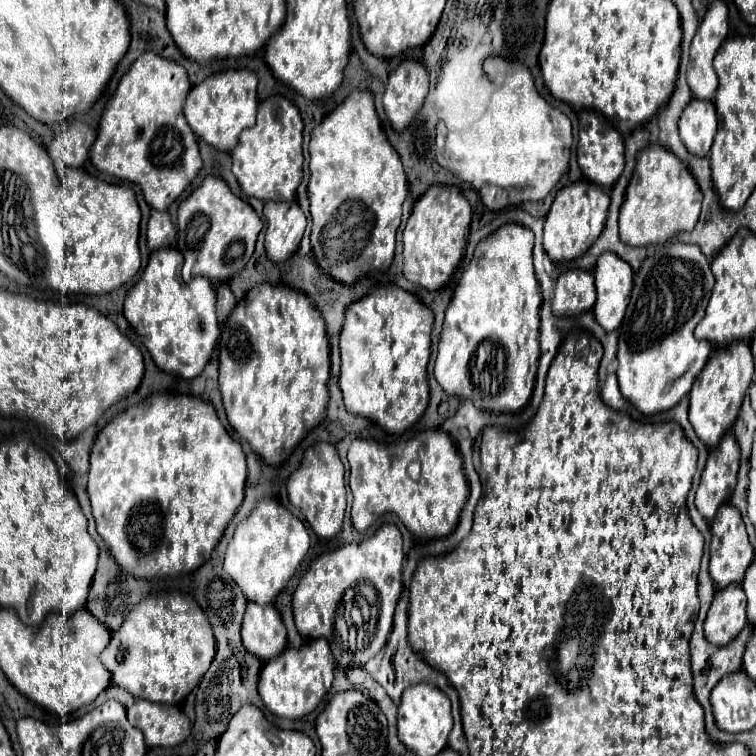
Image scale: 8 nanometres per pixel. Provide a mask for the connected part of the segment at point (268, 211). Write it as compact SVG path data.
M267 201L263 215L267 219L267 257L273 263L281 263L299 249L305 231L305 215L297 201Z

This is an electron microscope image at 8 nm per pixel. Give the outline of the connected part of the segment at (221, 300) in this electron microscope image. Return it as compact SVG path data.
M225 283L219 285L219 289L217 289L217 317L219 317L219 323L227 321L227 317L231 315L235 305L237 305L237 299L231 293L229 285L225 285Z

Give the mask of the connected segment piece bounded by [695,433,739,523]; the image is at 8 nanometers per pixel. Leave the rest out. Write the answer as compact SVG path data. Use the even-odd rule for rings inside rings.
M727 433L723 441L709 451L707 465L697 487L695 505L699 513L711 523L717 509L729 501L739 471L739 445L733 433Z

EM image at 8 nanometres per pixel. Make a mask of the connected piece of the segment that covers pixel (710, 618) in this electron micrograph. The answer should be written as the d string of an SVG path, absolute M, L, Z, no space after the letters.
M741 585L719 589L705 619L705 637L713 645L727 645L747 625L745 593Z

